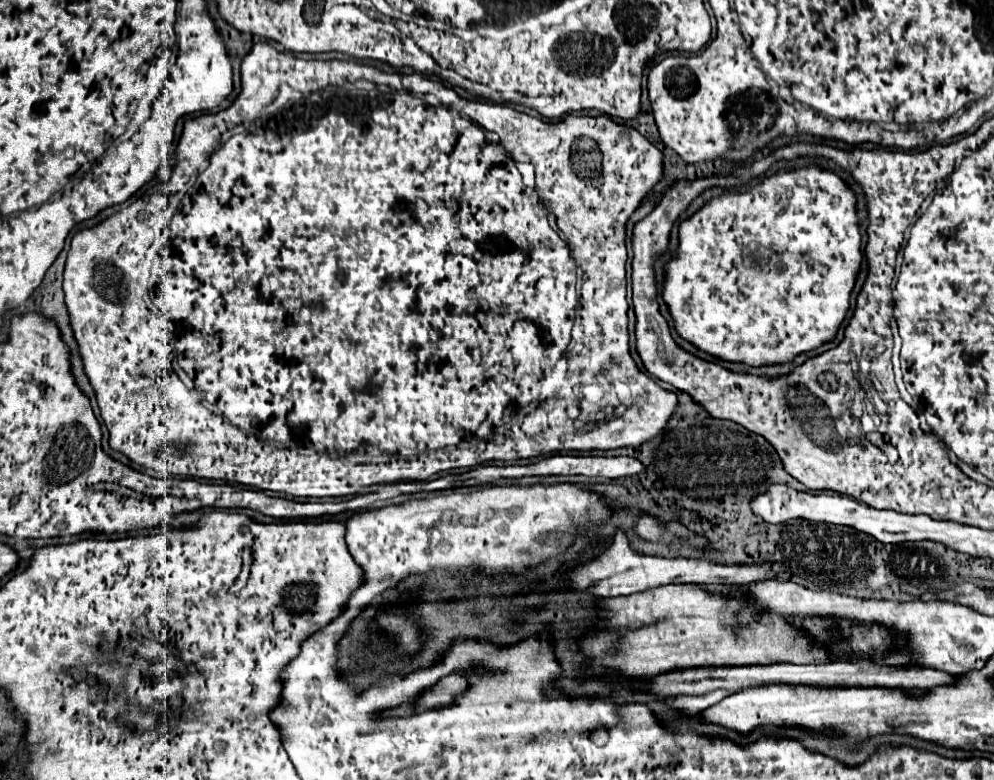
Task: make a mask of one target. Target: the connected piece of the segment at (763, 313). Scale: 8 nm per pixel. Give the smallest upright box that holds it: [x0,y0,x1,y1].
[664,167,862,367]

